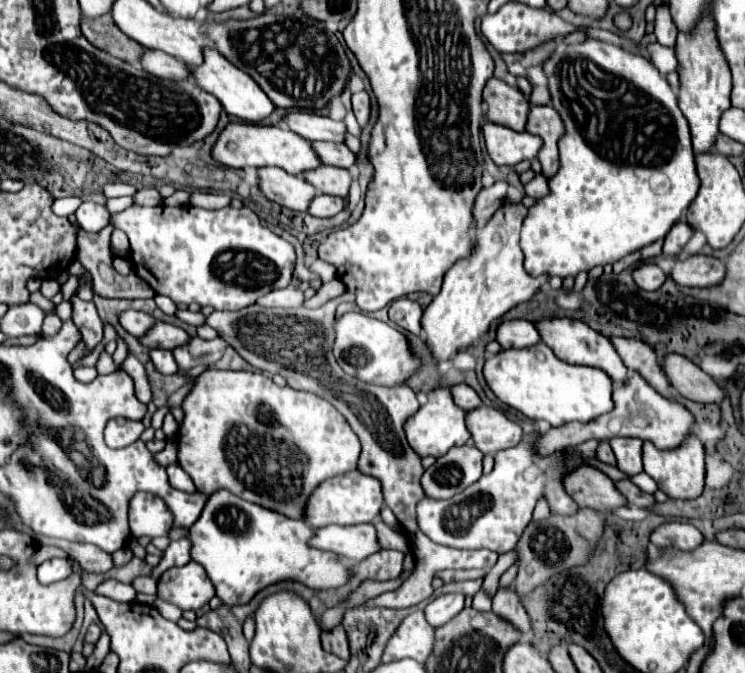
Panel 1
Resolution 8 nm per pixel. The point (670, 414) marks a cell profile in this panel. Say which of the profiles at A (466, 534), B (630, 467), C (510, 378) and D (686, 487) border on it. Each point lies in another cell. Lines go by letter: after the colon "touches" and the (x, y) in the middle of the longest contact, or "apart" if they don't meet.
A: touches (560, 450)
B: touches (627, 437)
C: touches (592, 418)
D: touches (667, 449)

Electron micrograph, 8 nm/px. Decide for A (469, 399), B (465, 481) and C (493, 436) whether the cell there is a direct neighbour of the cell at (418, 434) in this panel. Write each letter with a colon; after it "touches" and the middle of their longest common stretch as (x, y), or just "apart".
A: touches (455, 402)
B: touches (451, 448)
C: touches (466, 426)

